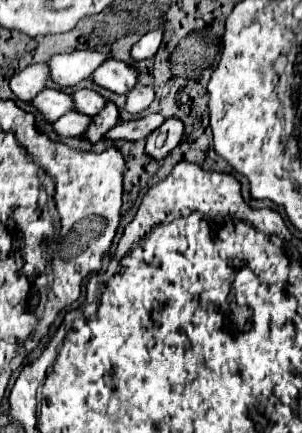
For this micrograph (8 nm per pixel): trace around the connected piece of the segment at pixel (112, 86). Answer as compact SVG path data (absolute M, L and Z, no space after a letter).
M114 58L104 60L90 76L94 84L116 94L128 94L134 88L136 78L138 74L132 68L128 68L124 62L114 60Z

